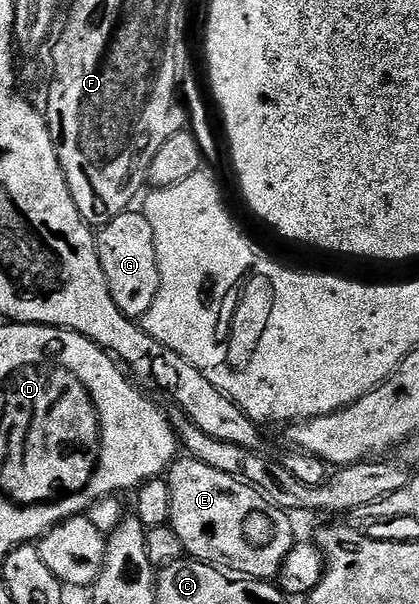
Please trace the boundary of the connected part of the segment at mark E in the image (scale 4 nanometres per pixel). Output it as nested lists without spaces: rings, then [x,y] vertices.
[[[190,457],[174,460],[167,480],[171,493],[169,526],[190,558],[252,580],[269,581],[280,574],[282,561],[296,538],[286,510],[267,503],[254,488]]]

